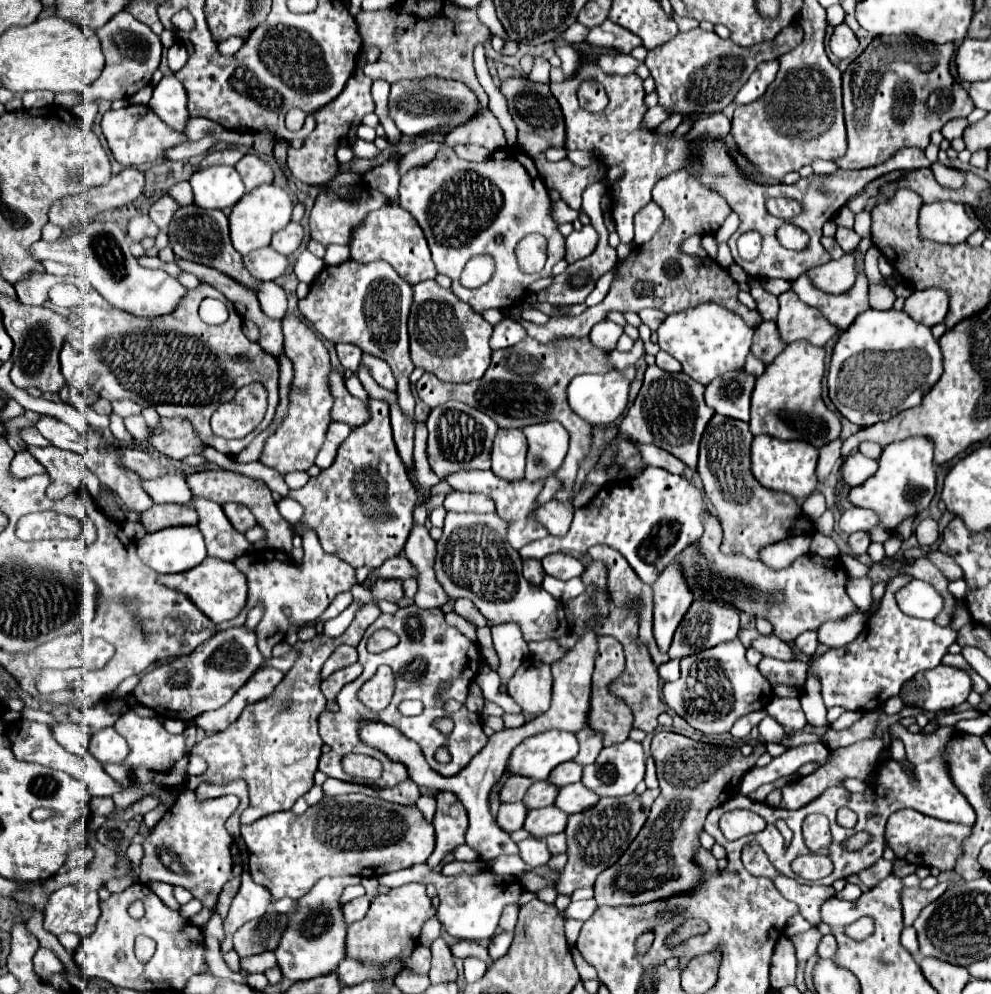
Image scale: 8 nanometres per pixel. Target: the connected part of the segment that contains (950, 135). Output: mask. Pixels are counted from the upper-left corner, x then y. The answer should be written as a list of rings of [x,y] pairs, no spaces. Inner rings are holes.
[[[951,119],[951,121],[947,121],[947,123],[943,125],[941,133],[945,135],[947,141],[953,141],[953,139],[957,139],[957,137],[963,135],[963,131],[965,131],[967,125],[969,125],[967,119]]]

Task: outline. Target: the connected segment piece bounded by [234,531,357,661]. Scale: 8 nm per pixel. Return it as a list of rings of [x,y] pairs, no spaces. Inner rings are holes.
[[[311,531],[303,533],[303,543],[309,543],[309,559],[307,559],[308,552],[304,552],[301,565],[297,565],[291,555],[277,551],[277,549],[259,549],[259,551],[253,549],[234,561],[236,567],[247,577],[247,599],[250,599],[251,609],[259,601],[263,601],[263,607],[265,607],[265,615],[255,627],[255,635],[257,635],[259,651],[267,661],[271,661],[273,645],[285,639],[285,633],[291,625],[303,625],[303,623],[317,621],[319,615],[329,607],[329,603],[335,599],[337,593],[349,591],[357,583],[355,569],[347,565],[345,561],[339,561],[339,557],[327,555],[321,549],[315,533]],[[285,605],[291,609],[289,617],[283,613]]]

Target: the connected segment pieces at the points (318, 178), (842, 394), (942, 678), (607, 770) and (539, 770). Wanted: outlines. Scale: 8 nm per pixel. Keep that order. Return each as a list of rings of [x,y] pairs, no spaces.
[[[355,71],[351,75],[351,79],[347,81],[345,89],[339,93],[339,97],[335,97],[335,101],[317,109],[317,127],[305,139],[303,147],[289,151],[287,167],[291,169],[293,177],[303,183],[309,183],[309,185],[321,185],[321,183],[331,181],[339,173],[339,161],[335,157],[337,149],[353,145],[361,119],[373,111],[375,111],[375,103],[371,97],[371,79],[367,79],[363,73]]]
[[[869,309],[841,333],[833,347],[827,373],[829,399],[845,419],[859,427],[869,427],[897,415],[899,401],[901,411],[917,407],[941,373],[941,349],[929,327],[915,323],[903,311]]]
[[[947,665],[917,673],[903,683],[899,697],[905,707],[917,707],[925,711],[949,711],[965,703],[971,691],[971,679],[967,671]]]
[[[631,739],[623,741],[623,743],[615,743],[611,747],[605,747],[597,761],[591,765],[583,767],[583,777],[581,783],[591,789],[593,793],[597,793],[599,797],[623,797],[635,791],[637,783],[643,781],[645,775],[645,753],[641,743],[635,743]]]
[[[545,731],[535,735],[511,751],[509,773],[543,781],[559,763],[571,761],[579,751],[575,733]]]

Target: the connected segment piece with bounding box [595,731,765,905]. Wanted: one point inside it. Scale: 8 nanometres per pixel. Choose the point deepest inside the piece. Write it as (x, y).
(660, 863)

